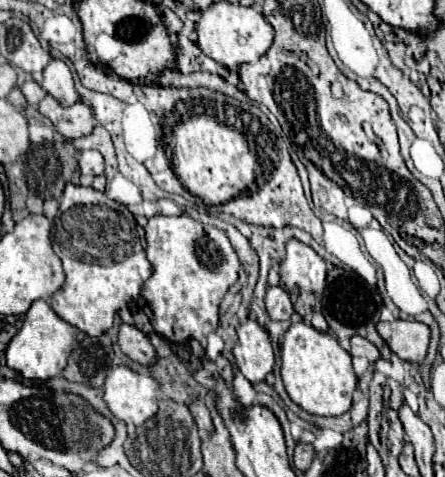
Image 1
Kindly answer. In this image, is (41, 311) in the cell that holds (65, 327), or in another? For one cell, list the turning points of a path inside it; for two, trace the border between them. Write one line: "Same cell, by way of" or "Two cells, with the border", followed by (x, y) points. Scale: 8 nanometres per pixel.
Same cell, by way of (53, 321)

